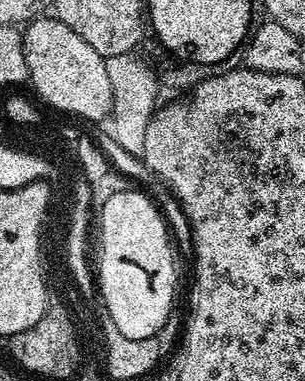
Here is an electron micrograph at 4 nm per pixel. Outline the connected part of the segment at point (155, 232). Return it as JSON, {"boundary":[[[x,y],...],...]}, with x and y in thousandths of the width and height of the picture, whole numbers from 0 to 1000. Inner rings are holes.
{"boundary":[[[439,493],[380,499],[331,533],[334,541],[334,659],[321,667],[315,693],[315,751],[328,764],[331,801],[364,824],[367,848],[420,892],[472,892],[472,882],[498,882],[538,861],[570,803],[570,748],[584,740],[584,719],[570,711],[574,648],[531,554],[498,528],[489,507],[462,509]]]}

